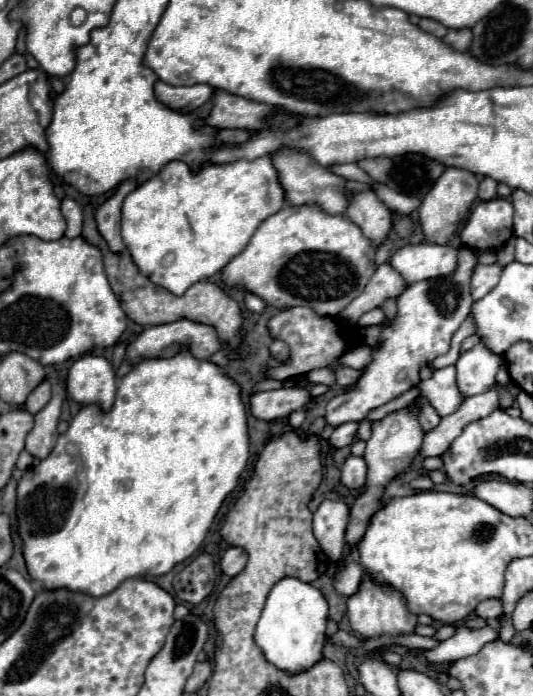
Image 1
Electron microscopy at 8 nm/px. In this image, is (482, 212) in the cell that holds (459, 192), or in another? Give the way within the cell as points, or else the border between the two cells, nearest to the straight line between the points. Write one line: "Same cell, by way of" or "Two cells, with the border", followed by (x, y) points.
Two cells, with the border (457, 235), (460, 224), (462, 224), (462, 222), (466, 220), (468, 214), (470, 213), (470, 210), (478, 201)

